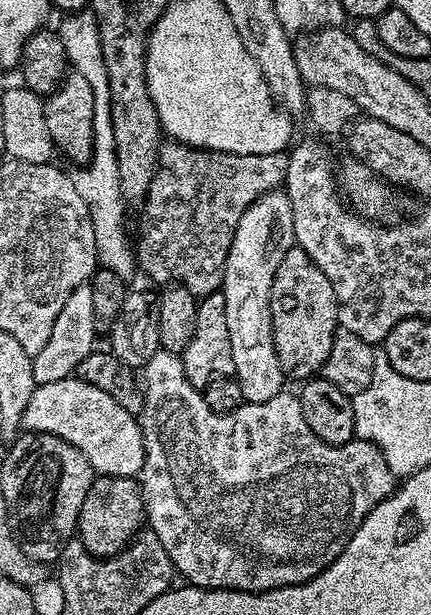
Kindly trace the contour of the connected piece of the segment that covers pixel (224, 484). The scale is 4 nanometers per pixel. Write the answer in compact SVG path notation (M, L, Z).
M159 350L140 369L139 383L143 406L139 423L143 434L143 446L145 447L145 461L139 473L141 485L141 497L145 500L145 510L148 527L163 542L163 550L171 558L176 575L181 576L182 581L188 582L195 588L226 588L227 590L239 590L240 592L266 592L283 586L295 586L315 577L347 546L347 542L353 537L353 532L361 525L363 518L379 502L383 502L395 490L395 477L391 466L383 458L383 454L371 442L352 439L346 444L328 444L323 442L307 426L307 418L303 418L303 406L296 395L289 390L283 390L277 396L267 398L262 404L250 404L248 402L235 409L234 412L216 412L207 406L204 395L191 382L187 382L187 374L183 370L183 362L176 352Z

